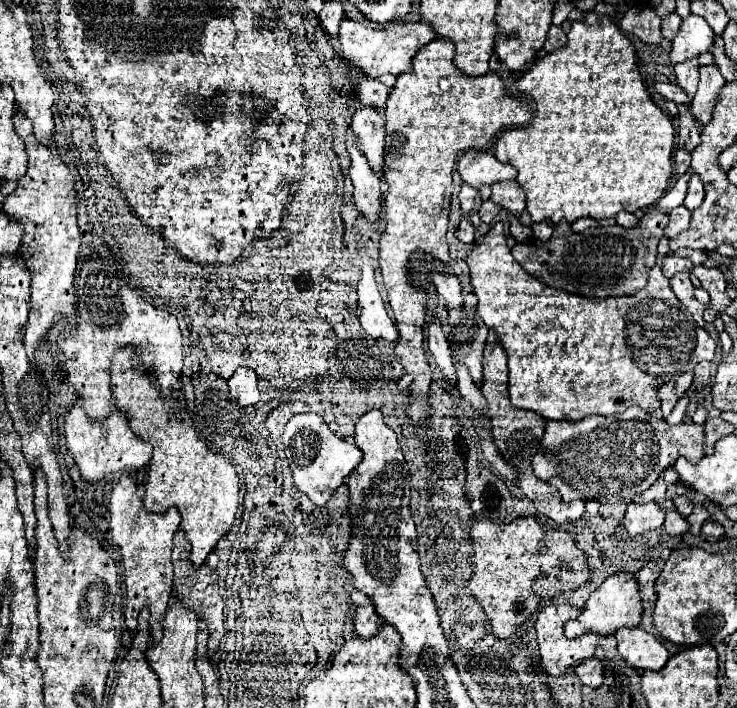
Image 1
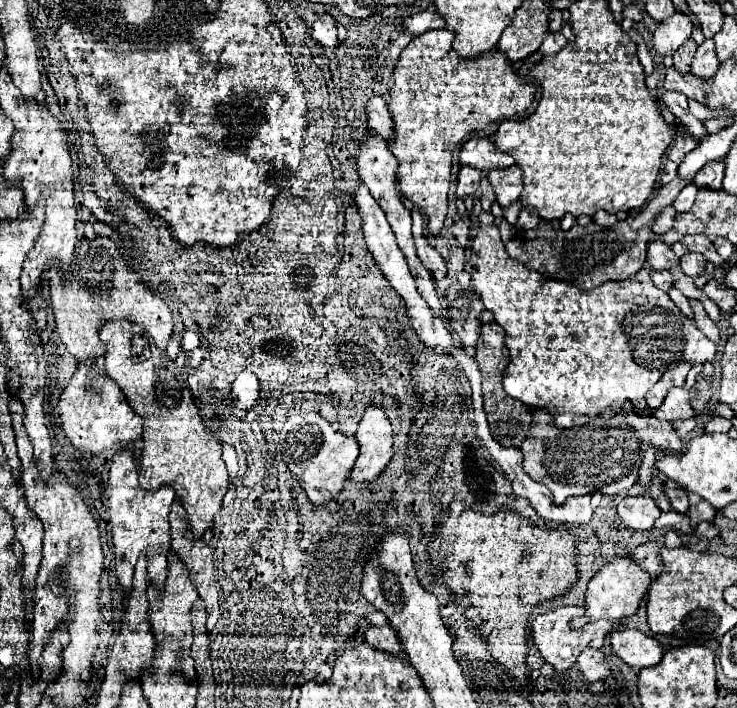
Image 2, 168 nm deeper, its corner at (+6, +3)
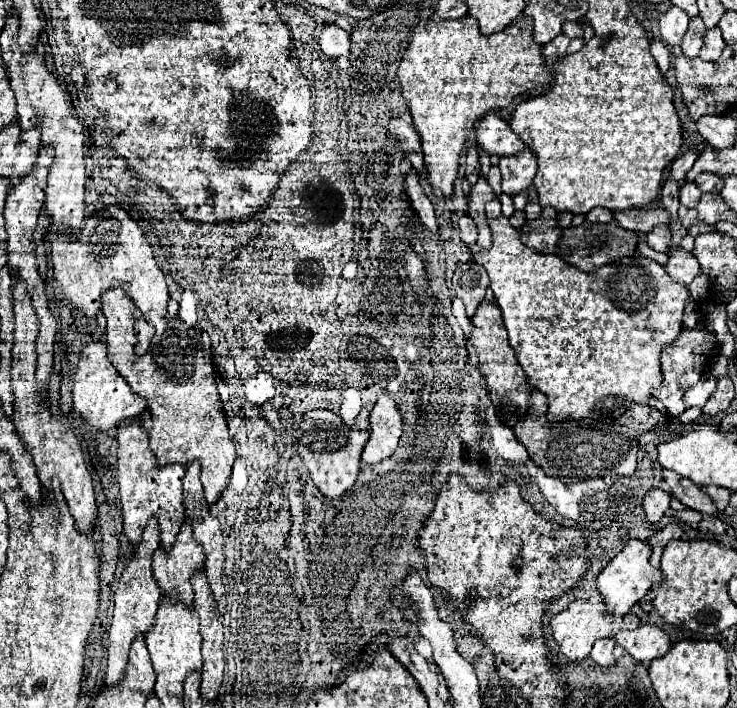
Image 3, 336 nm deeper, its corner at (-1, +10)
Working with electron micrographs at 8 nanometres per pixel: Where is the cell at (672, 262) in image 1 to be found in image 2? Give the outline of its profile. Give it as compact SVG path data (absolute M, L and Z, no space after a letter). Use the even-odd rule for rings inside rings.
M657 236L655 240L649 242L647 248L647 262L651 268L655 270L669 270L673 266L679 264L679 258L673 254L673 250L663 242L661 236Z

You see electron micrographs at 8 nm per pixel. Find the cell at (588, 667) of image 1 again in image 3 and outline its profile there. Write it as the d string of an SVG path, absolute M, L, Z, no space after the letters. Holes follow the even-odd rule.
M598 639L592 647L590 657L600 665L600 667L612 667L616 663L614 659L614 639Z

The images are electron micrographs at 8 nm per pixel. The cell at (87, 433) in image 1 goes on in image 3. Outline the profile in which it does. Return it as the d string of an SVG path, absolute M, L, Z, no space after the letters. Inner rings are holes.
M92 341L84 347L78 371L74 375L74 389L72 389L72 407L84 421L100 431L108 431L118 427L126 419L136 419L146 409L146 399L136 395L130 385L122 379L122 375L112 367L106 355L104 341Z

